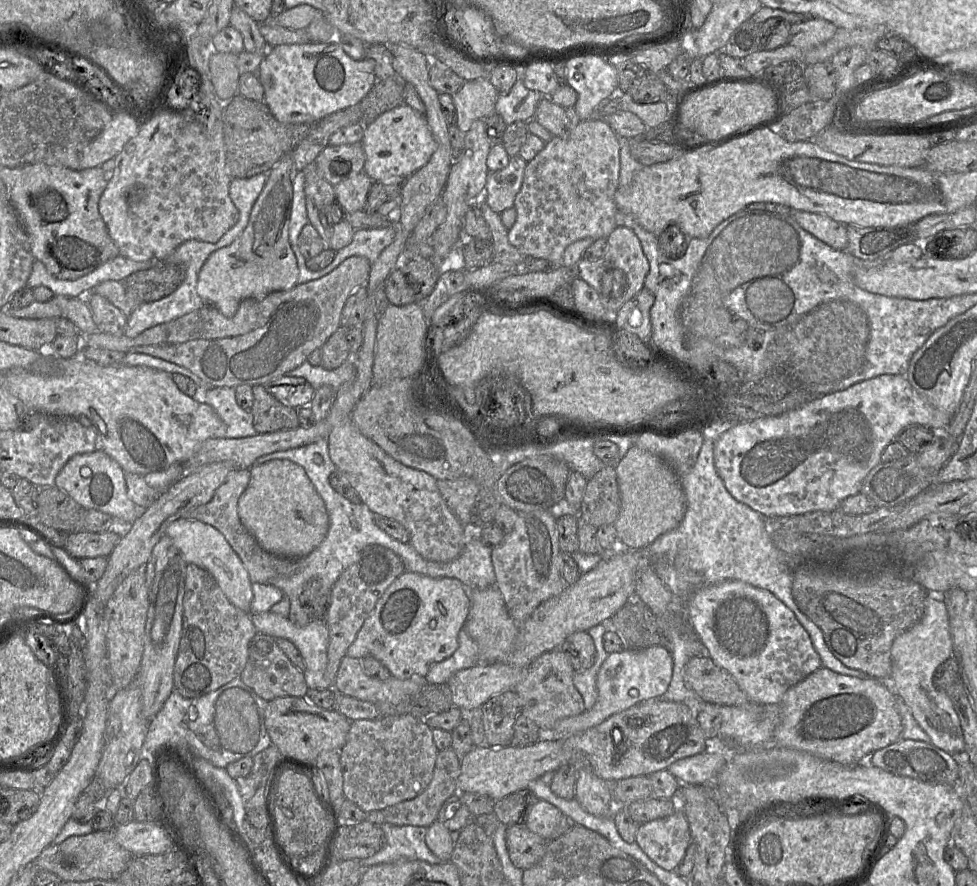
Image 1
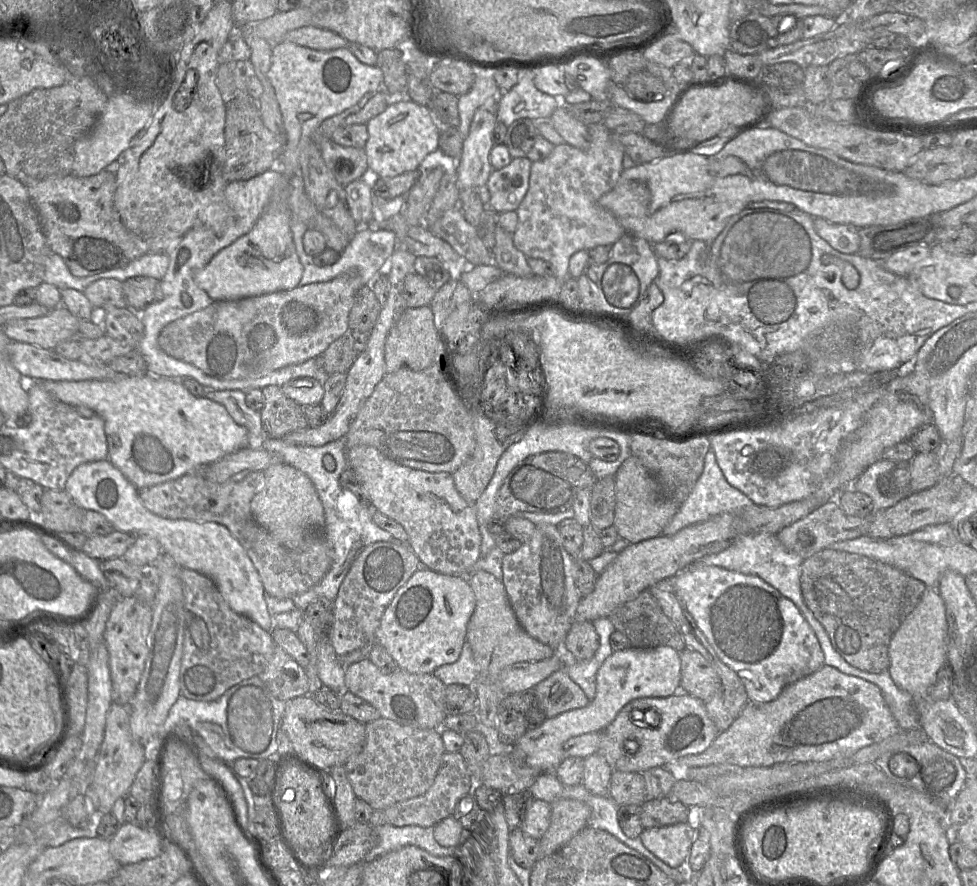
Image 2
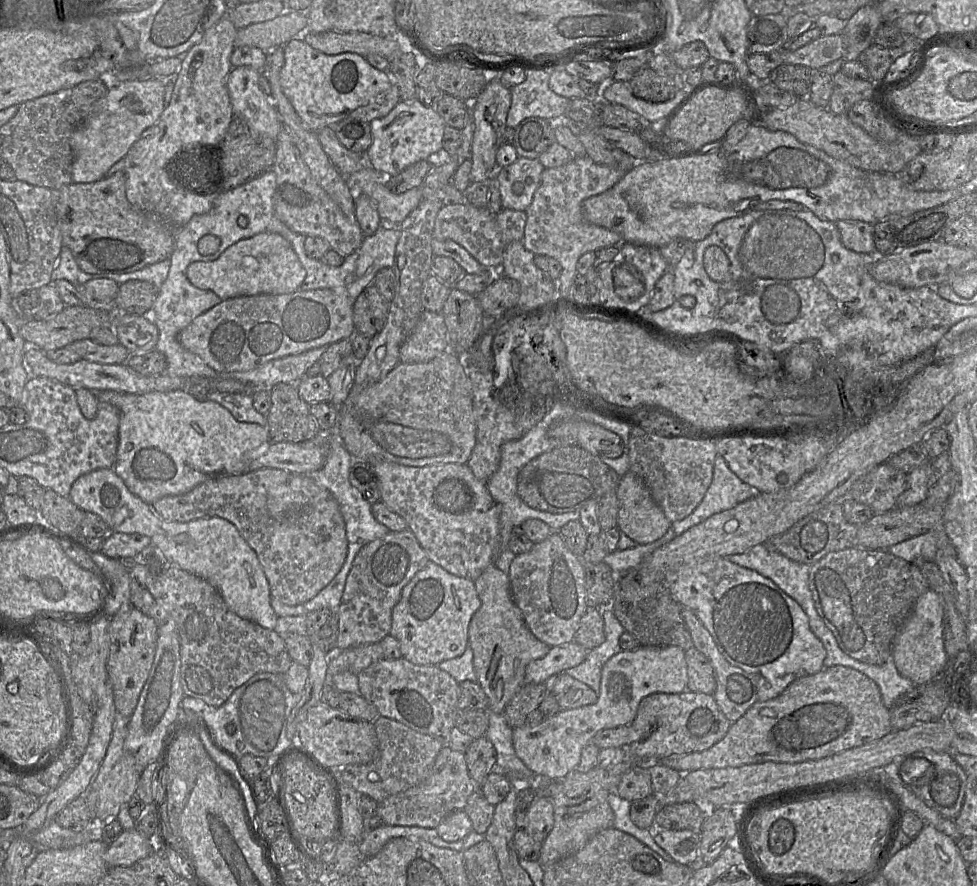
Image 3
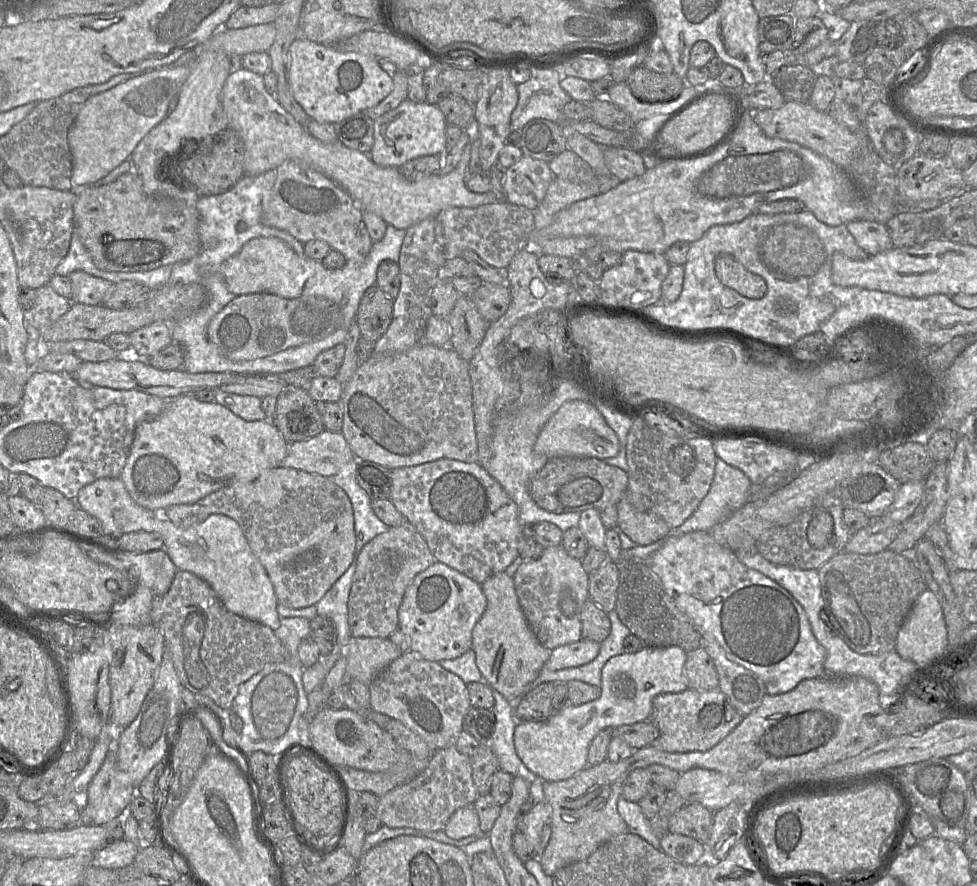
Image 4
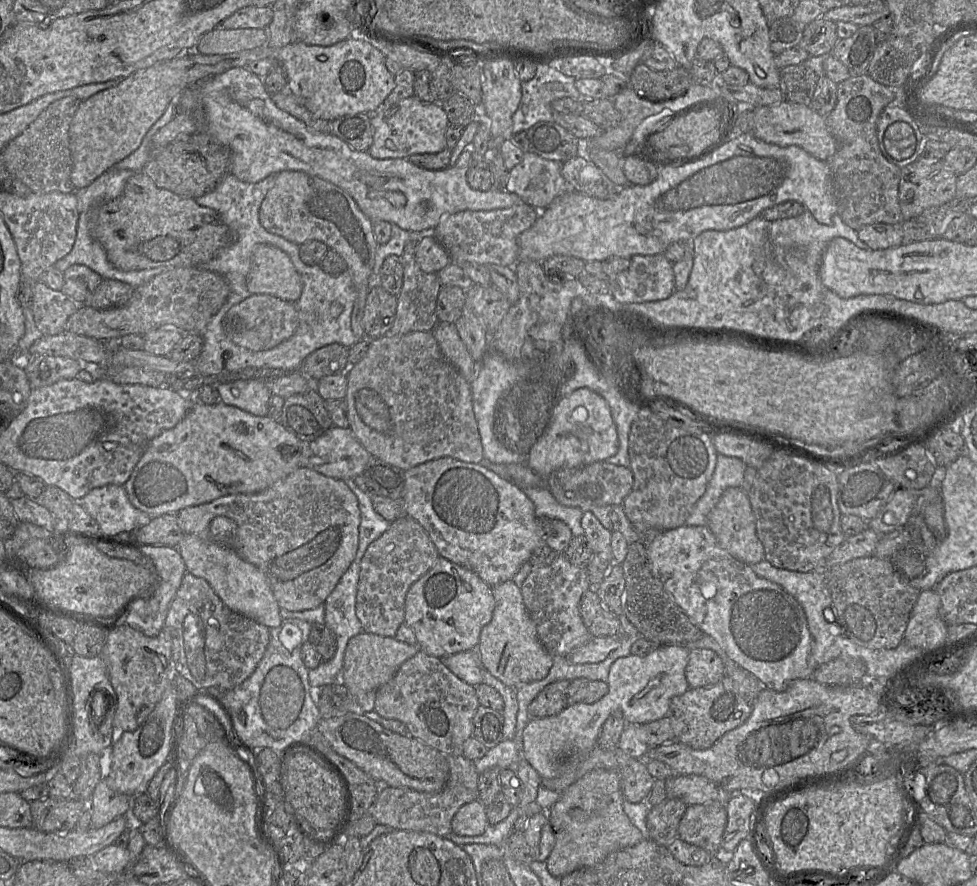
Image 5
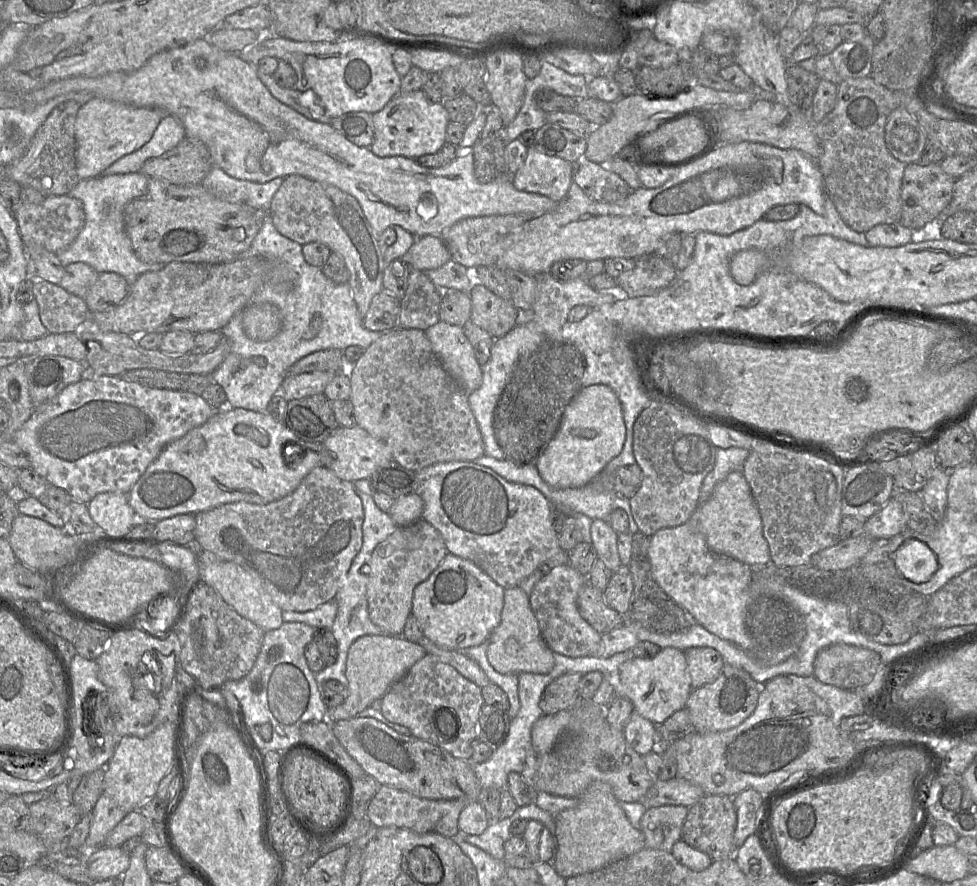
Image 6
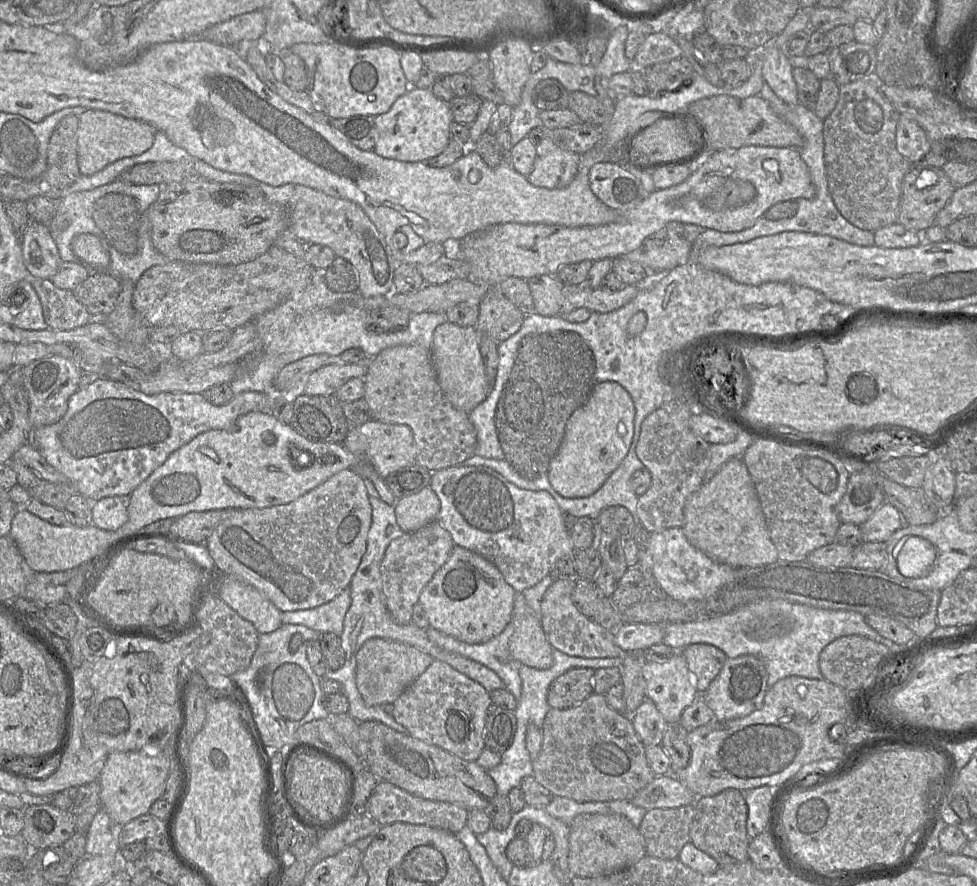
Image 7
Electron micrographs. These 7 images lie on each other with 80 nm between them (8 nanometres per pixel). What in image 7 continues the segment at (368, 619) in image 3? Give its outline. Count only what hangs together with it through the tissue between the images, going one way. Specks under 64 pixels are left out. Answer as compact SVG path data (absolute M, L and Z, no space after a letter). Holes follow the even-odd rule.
M437 521L429 523L418 531L404 533L389 544L381 564L382 589L387 609L398 625L411 623L414 607L419 601L421 592L449 559L454 547L450 533Z

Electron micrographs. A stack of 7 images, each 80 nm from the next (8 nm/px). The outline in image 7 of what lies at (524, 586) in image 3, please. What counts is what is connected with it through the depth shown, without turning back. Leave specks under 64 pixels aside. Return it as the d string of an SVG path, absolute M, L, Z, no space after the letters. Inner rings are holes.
M575 577L556 579L552 585L545 592L541 602L541 617L540 622L542 629L546 635L546 638L552 648L557 649L564 654L573 657L582 658L616 658L622 657L624 652L614 642L614 630L609 630L599 625L598 623L591 621L578 611L572 600L572 592L576 583Z

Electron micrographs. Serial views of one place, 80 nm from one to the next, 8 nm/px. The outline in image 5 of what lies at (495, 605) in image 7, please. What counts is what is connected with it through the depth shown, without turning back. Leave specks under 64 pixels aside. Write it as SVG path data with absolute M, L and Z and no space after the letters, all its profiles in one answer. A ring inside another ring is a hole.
M440 557L435 565L408 590L405 620L426 654L444 658L477 647L481 630L493 617L492 587L476 573Z

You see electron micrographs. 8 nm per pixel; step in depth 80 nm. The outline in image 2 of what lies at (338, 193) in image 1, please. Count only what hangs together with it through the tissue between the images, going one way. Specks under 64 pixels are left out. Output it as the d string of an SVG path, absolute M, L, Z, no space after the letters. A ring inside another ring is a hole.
M368 176L355 180L345 186L348 208L358 230L376 218L375 203L372 198L372 191L368 182Z

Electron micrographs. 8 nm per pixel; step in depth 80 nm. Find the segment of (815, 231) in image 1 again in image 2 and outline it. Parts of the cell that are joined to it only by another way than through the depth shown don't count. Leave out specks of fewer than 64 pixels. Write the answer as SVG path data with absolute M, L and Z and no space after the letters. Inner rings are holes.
M814 218L816 233L831 247L844 254L856 254L860 246L859 228L852 224L838 224Z

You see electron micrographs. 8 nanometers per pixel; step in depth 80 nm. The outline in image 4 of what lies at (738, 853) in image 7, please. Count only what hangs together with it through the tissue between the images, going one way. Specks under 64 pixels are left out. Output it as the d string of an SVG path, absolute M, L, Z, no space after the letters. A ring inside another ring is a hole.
M687 803L669 818L668 830L706 844L711 834L713 817L714 812L702 804Z

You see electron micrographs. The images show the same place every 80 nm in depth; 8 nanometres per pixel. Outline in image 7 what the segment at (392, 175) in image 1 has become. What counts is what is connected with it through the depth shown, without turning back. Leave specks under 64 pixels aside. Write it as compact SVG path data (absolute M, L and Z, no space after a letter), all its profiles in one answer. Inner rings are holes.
M410 89L384 114L374 116L378 140L373 151L381 157L405 162L425 162L441 154L451 139L453 116L449 102L437 98L431 89Z

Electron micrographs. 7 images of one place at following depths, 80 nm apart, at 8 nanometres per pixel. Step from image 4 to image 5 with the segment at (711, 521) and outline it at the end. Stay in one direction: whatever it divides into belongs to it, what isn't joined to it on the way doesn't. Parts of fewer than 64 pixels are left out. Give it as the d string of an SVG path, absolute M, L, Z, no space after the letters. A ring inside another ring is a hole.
M718 453L714 473L685 524L688 526L707 526L708 516L722 494L728 488L743 488L746 467L747 465L741 459Z

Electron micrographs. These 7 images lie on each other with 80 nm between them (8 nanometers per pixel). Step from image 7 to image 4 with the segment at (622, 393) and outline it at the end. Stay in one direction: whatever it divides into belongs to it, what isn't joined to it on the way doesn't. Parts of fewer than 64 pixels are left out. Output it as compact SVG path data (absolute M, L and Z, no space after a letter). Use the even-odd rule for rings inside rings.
M570 400L549 419L537 438L534 450L547 458L579 456L604 460L618 455L620 442L595 405L583 400Z

